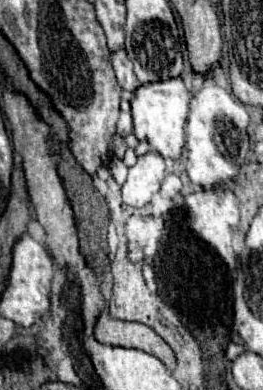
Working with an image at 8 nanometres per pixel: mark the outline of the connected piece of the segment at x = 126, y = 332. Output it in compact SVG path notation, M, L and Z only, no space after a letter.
M108 307L100 313L94 325L94 337L104 345L120 345L120 347L134 347L158 357L168 371L176 367L176 357L168 343L148 325L118 321L108 315Z

